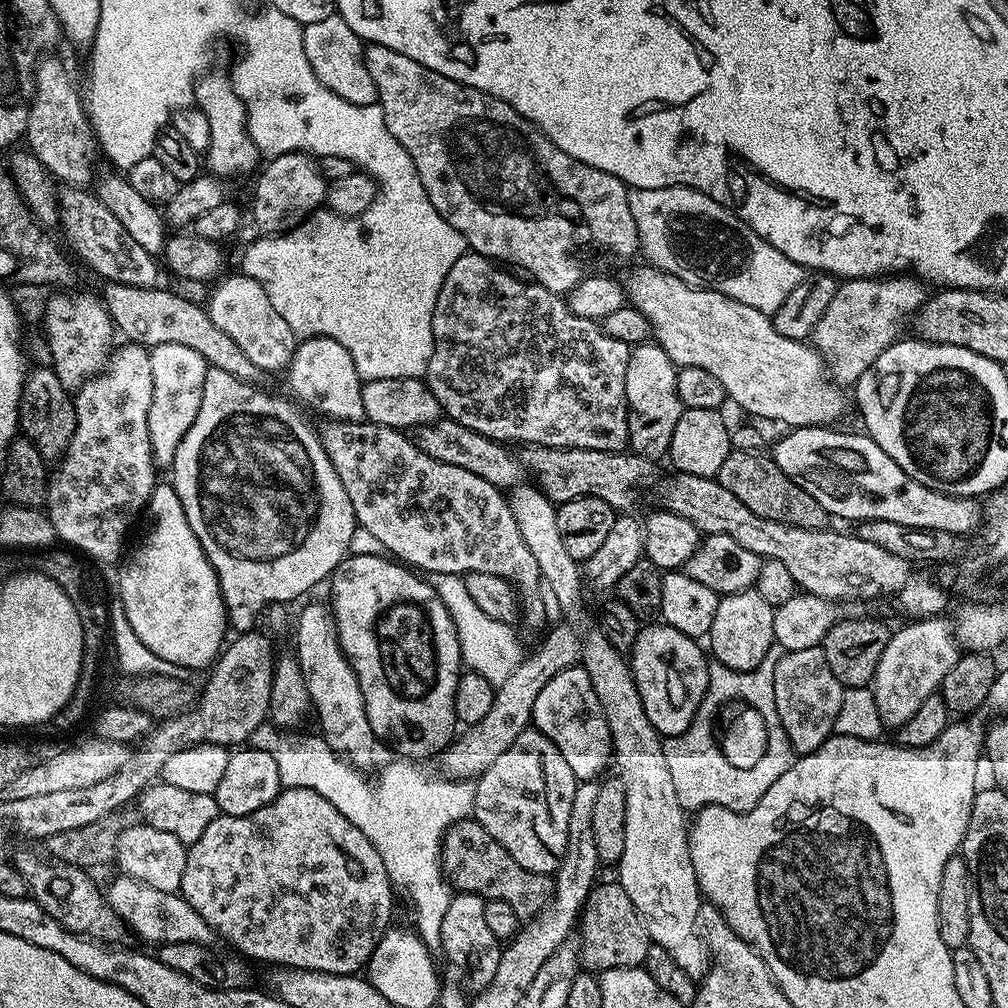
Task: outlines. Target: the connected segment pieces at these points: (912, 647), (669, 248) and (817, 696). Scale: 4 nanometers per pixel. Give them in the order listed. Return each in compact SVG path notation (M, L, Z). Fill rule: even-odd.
M943 615L913 619L905 628L897 627L893 631L890 642L886 642L886 650L882 650L882 658L878 658L876 673L870 685L885 729L899 730L903 724L910 722L910 718L914 718L914 713L922 710L922 702L939 693L940 683L944 681L946 674L950 674L954 662L960 660L962 645L956 638L953 621L944 619Z
M634 188L628 193L630 214L634 214L634 226L638 226L640 252L651 267L674 274L695 288L709 288L715 292L726 294L738 302L746 302L746 306L754 306L754 310L762 310L769 314L776 312L782 302L798 282L806 275L806 269L798 262L786 258L782 250L774 250L770 242L766 242L746 222L742 222L730 209L714 202L706 194L693 188L659 188L646 190Z
M823 647L784 652L775 657L775 662L774 702L778 706L782 726L792 743L792 751L796 754L807 754L818 750L818 746L822 746L822 742L826 742L828 737L833 735L838 710L842 710L842 698L846 689L838 682L838 678L834 678L834 670L830 670L830 662L826 662Z

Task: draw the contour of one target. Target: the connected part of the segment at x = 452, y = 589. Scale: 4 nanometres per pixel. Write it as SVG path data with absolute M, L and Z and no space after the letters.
M433 572L430 583L438 598L442 598L442 606L446 606L446 614L450 614L454 622L463 667L467 671L482 674L482 678L486 678L494 686L506 681L526 656L526 649L524 650L519 638L516 637L517 629L506 622L498 622L498 618L490 618L490 614L483 612L474 603L473 596L466 591L463 576Z

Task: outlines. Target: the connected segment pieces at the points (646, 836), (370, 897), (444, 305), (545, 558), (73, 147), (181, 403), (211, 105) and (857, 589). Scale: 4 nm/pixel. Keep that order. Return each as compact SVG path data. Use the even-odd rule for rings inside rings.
M595 630L583 637L582 666L586 674L590 674L590 682L594 686L594 694L598 694L598 702L604 707L606 722L612 735L614 764L617 764L618 775L626 786L626 846L622 846L622 858L618 865L618 883L630 902L638 910L642 922L648 931L649 941L662 950L670 953L670 958L690 974L697 982L703 980L708 973L710 953L705 937L696 933L696 919L700 916L702 893L696 881L694 866L688 849L689 821L684 821L686 809L678 802L678 793L674 790L674 781L670 774L670 765L666 762L664 740L659 732L650 726L650 718L646 718L646 710L642 706L642 698L636 689L632 677L632 669L625 653L613 646L600 630Z
M286 788L279 792L274 802L262 806L262 810L254 810L254 814L218 815L214 818L214 822L210 822L210 826L206 826L202 838L198 838L198 842L187 845L187 849L186 870L182 870L179 895L183 896L186 902L190 902L190 906L194 906L198 914L202 914L202 918L210 925L217 937L225 936L237 948L235 951L249 961L265 960L268 964L276 964L272 966L303 968L305 972L329 972L335 976L351 976L359 973L367 965L378 942L393 923L394 885L382 862L382 854L378 854L370 838L366 838L366 834L362 834L362 830L358 830L358 826L354 826L354 822L350 822L346 814L338 814L338 810L334 810L334 806L330 806L330 802L326 802L326 798L322 798L322 794L314 790Z
M468 250L454 266L450 266L450 274L442 282L442 290L438 290L438 302L434 306L432 333L434 346L430 354L426 383L428 389L438 398L443 415L449 420L457 420L462 426L474 430L491 440L509 442L517 440L520 446L537 448L585 448L586 450L602 450L603 452L623 452L628 443L628 403L626 402L626 366L630 355L630 346L626 342L618 342L618 338L610 338L603 327L595 320L578 318L568 309L567 299L563 295L546 290L542 285L528 278L513 274L507 267L495 260L480 256Z
M521 482L507 493L508 505L514 514L514 522L518 522L518 530L522 533L530 554L534 554L538 562L540 578L551 581L559 605L565 613L570 614L580 600L581 565L574 558L570 558L570 553L566 550L566 542L562 542L562 530L558 530L558 518L556 517L557 505L549 500L539 487L531 486L530 488L526 484L526 482Z
M41 59L36 65L36 93L32 96L30 106L27 151L33 152L38 162L42 162L48 173L63 185L91 185L98 143L92 131L92 121L88 119L81 89L76 89L76 84L62 61L47 59Z
M170 342L166 346L154 346L150 349L148 357L150 358L150 374L154 374L154 398L150 398L150 446L157 465L170 466L174 462L178 442L182 442L182 438L186 438L186 430L190 430L190 426L194 426L194 418L198 418L198 406L202 406L202 390L206 386L206 374L210 365L207 358L200 354L198 350L192 350L190 346L179 345L178 342Z
M209 75L201 79L196 86L195 107L206 114L206 122L210 122L210 146L206 153L206 168L213 176L244 176L247 172L255 173L261 163L262 153L248 133L248 112L244 103L232 89L231 79ZM209 79L209 80L208 80Z
M676 472L676 480L659 481L660 500L665 509L682 518L686 522L694 522L694 526L704 536L726 534L746 546L746 550L754 550L764 560L782 562L786 570L790 570L797 589L807 595L817 596L823 600L872 600L875 596L899 594L913 579L913 561L898 558L898 554L889 554L874 546L874 542L866 542L858 534L847 536L844 532L832 532L831 527L803 528L790 526L786 522L774 522L770 518L761 518L754 510L747 508L726 486L722 486L715 478Z

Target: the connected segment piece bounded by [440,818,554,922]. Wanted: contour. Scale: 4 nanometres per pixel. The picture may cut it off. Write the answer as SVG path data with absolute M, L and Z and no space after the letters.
M474 818L460 821L454 828L449 828L444 835L444 844L440 847L440 866L444 870L444 879L457 893L469 892L483 900L501 900L514 906L521 922L527 922L544 909L548 903L554 883L551 875L531 872L526 866L518 866L504 847Z

